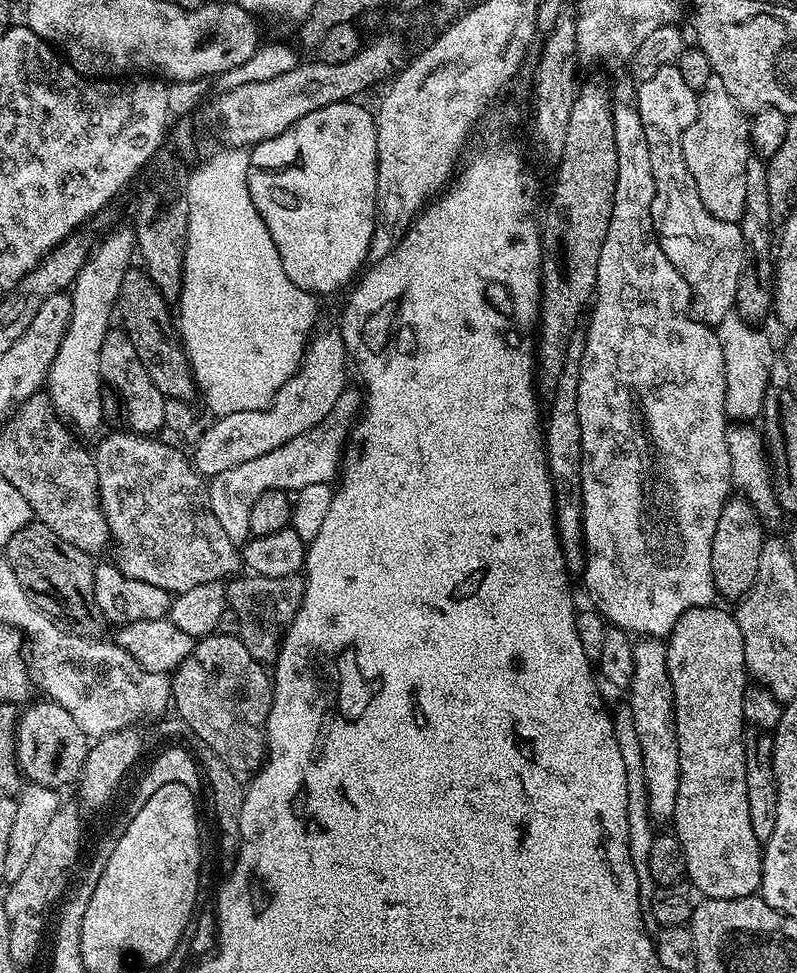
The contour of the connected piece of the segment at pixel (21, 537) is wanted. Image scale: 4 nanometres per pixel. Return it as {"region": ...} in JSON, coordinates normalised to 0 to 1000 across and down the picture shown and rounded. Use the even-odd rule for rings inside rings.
{"region":[[[41,534],[28,545],[23,545],[18,552],[13,553],[13,557],[5,561],[5,570],[18,586],[24,600],[39,615],[40,621],[58,630],[59,633],[72,637],[79,649],[85,649],[98,655],[113,655],[115,657],[129,651],[127,649],[133,644],[133,638],[122,622],[122,617],[118,615],[117,586],[120,580],[112,568],[95,561],[89,561],[88,557],[73,553],[73,549],[68,545],[63,545],[50,535]]]}

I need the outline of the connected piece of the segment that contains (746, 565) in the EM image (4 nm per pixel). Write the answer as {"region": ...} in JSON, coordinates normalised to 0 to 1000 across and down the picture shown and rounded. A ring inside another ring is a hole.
{"region":[[[920,509],[906,520],[906,528],[896,545],[896,557],[891,561],[891,582],[900,614],[910,613],[917,619],[927,619],[941,606],[941,602],[946,602],[946,594],[951,594],[951,572],[956,569],[961,554],[961,546],[954,540],[954,534],[955,527],[932,509]]]}

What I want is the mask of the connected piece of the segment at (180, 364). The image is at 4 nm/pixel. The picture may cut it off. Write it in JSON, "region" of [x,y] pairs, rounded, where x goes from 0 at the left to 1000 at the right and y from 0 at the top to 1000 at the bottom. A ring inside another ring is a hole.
{"region":[[[164,277],[153,290],[148,309],[148,325],[156,328],[154,340],[159,341],[163,351],[168,351],[168,360],[173,360],[173,368],[178,368],[178,376],[183,376],[183,384],[188,384],[188,393],[198,397],[198,401],[208,409],[223,409],[240,412],[248,403],[246,388],[241,385],[241,375],[226,347],[222,334],[218,332],[218,321],[205,302],[194,294],[181,277]]]}

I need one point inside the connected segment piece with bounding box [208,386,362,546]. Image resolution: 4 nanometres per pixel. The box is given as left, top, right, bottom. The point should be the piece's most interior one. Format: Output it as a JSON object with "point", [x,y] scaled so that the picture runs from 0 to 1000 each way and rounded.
{"point":[395,470]}

